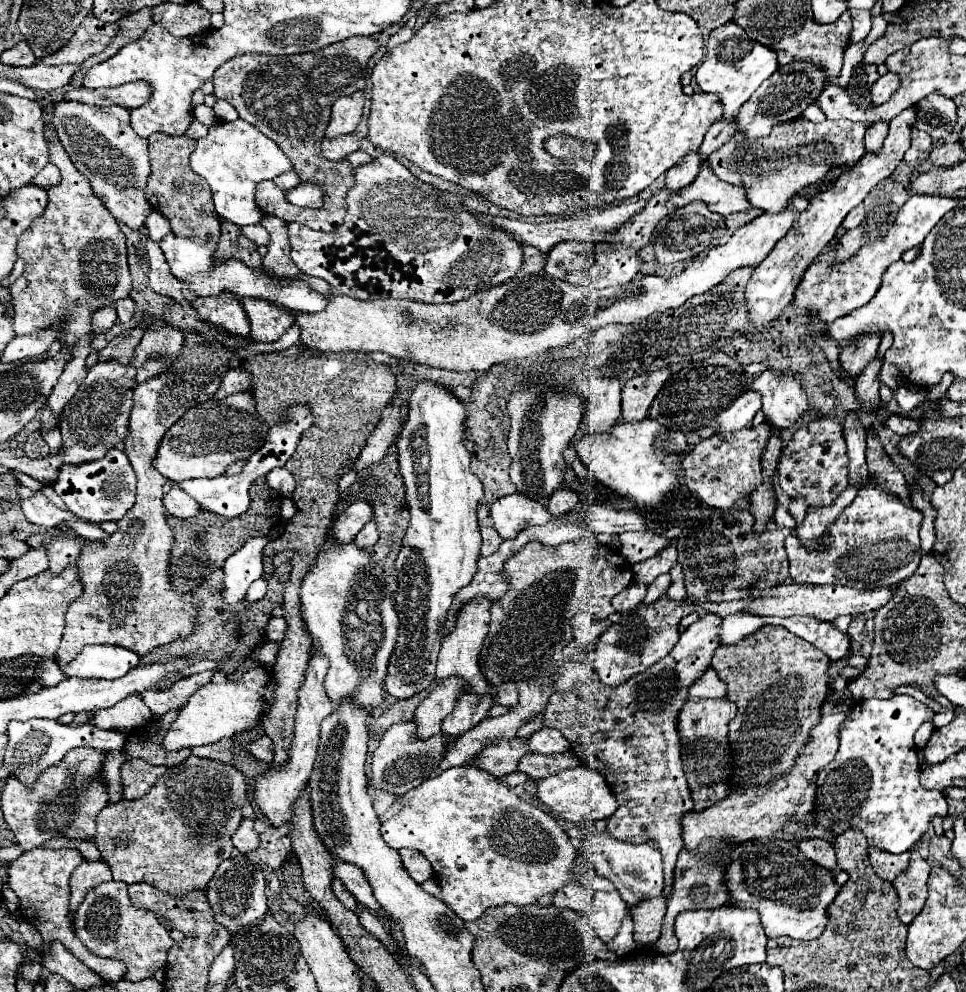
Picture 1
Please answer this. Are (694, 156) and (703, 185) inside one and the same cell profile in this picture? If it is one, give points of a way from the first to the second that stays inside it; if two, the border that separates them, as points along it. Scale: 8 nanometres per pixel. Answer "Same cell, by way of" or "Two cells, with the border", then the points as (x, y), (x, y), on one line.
Two cells, with the border (670, 194), (680, 191), (683, 187), (690, 185), (695, 180), (695, 177), (698, 175), (698, 172), (702, 169), (702, 166), (704, 164)

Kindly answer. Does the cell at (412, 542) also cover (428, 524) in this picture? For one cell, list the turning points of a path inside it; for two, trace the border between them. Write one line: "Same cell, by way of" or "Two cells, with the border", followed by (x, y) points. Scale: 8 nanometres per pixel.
Same cell, by way of (416, 540)

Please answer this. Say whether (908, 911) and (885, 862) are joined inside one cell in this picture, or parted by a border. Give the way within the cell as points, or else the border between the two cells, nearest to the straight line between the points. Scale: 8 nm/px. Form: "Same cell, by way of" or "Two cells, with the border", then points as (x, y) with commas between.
Two cells, with the border (893, 882), (908, 867), (910, 861), (910, 852)

